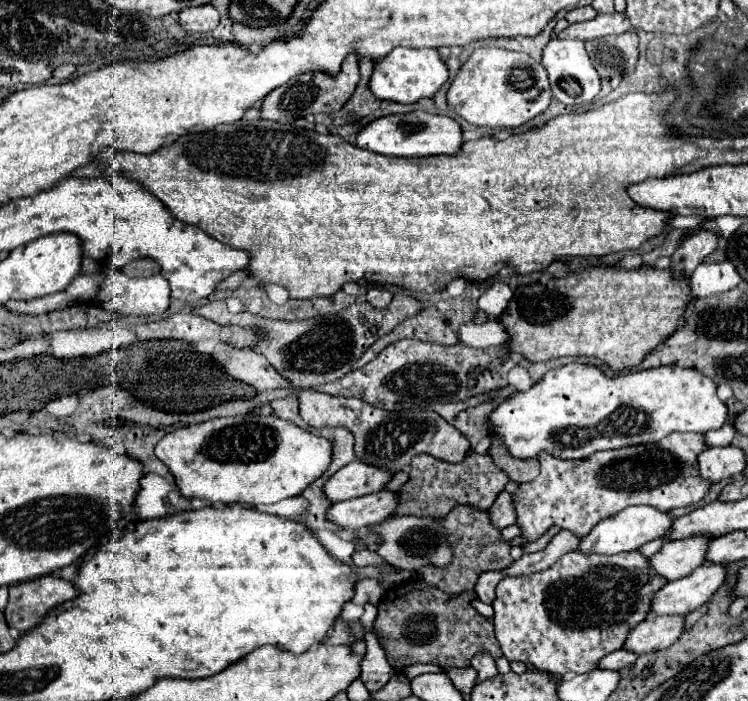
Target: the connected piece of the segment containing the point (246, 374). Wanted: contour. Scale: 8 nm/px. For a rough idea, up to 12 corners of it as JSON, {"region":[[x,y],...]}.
{"region":[[218,342],[212,358],[226,374],[274,390],[288,386],[256,350]]}

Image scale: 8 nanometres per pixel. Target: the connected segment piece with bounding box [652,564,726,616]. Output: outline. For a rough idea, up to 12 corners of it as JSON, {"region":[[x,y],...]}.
{"region":[[722,564],[700,566],[652,596],[658,616],[696,610],[726,578]]}

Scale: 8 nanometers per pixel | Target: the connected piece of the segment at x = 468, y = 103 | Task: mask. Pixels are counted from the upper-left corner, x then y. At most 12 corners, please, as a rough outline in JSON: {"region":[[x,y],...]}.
{"region":[[474,50],[446,92],[474,126],[520,128],[548,108],[546,68]]}

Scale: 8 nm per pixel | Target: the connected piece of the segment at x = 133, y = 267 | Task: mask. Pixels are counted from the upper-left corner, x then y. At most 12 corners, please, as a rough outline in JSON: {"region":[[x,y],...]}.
{"region":[[140,258],[126,266],[128,276],[152,276],[154,260]]}

